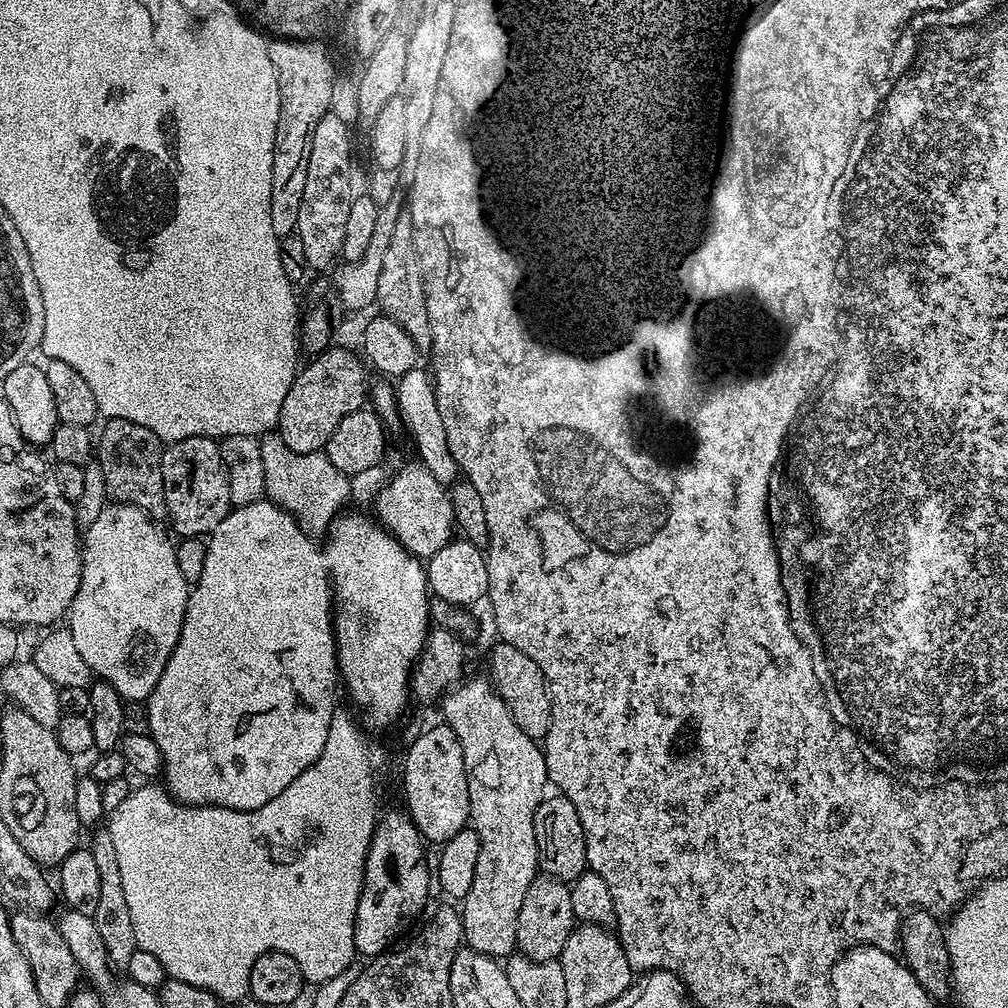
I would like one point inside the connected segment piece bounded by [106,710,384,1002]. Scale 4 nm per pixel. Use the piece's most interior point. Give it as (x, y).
(210, 890)

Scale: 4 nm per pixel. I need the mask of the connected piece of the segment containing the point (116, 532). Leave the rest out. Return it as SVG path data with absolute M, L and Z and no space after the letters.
M109 503L98 518L94 519L82 536L82 559L80 561L80 585L72 599L72 605L66 613L66 631L74 640L75 649L81 654L83 661L89 666L93 677L99 678L113 684L118 690L118 694L123 696L125 701L138 700L147 701L148 696L154 690L154 686L158 686L158 678L162 678L162 670L166 666L166 662L170 658L170 654L174 650L174 646L180 637L182 630L182 622L186 614L186 606L188 605L188 594L190 591L190 582L186 578L182 578L182 570L178 570L178 558L176 557L176 544L168 541L164 537L162 529L156 525L157 521L148 513L143 512L138 506L130 506L129 504Z

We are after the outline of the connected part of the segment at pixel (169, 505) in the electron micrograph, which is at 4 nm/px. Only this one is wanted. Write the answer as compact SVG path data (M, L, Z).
M211 436L174 440L163 449L162 486L166 516L172 519L172 528L180 538L207 537L225 520L233 507L220 445Z

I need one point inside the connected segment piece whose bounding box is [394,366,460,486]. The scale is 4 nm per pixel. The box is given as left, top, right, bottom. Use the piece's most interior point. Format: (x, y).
(416, 397)

